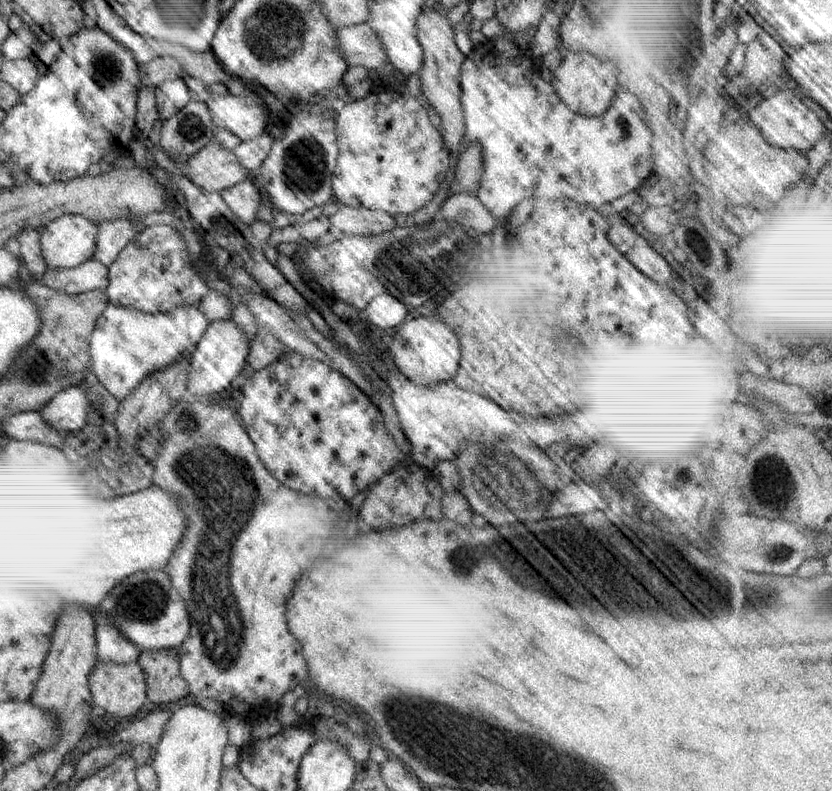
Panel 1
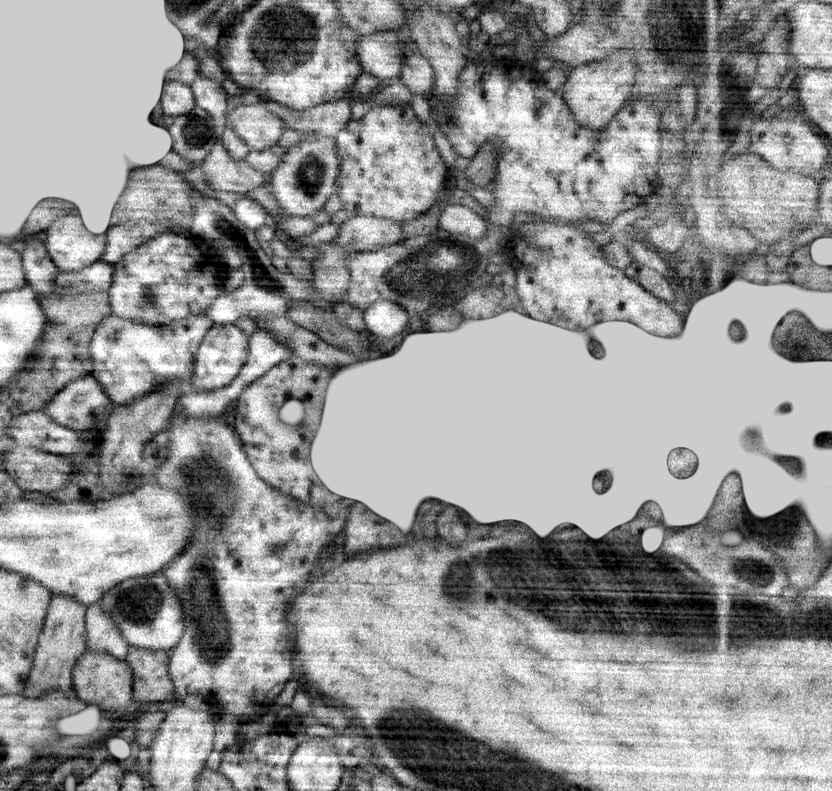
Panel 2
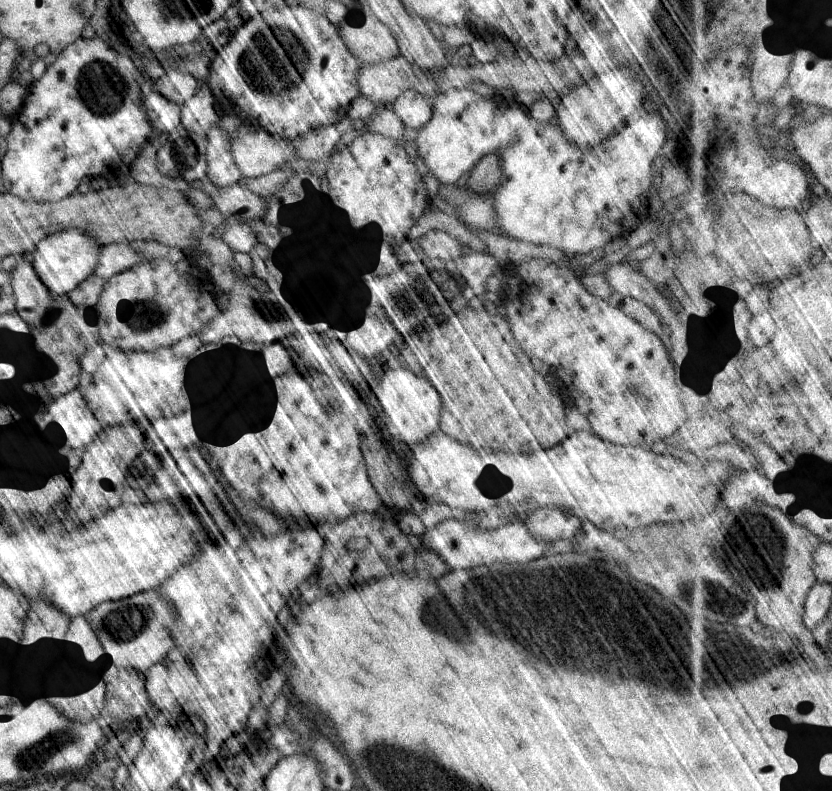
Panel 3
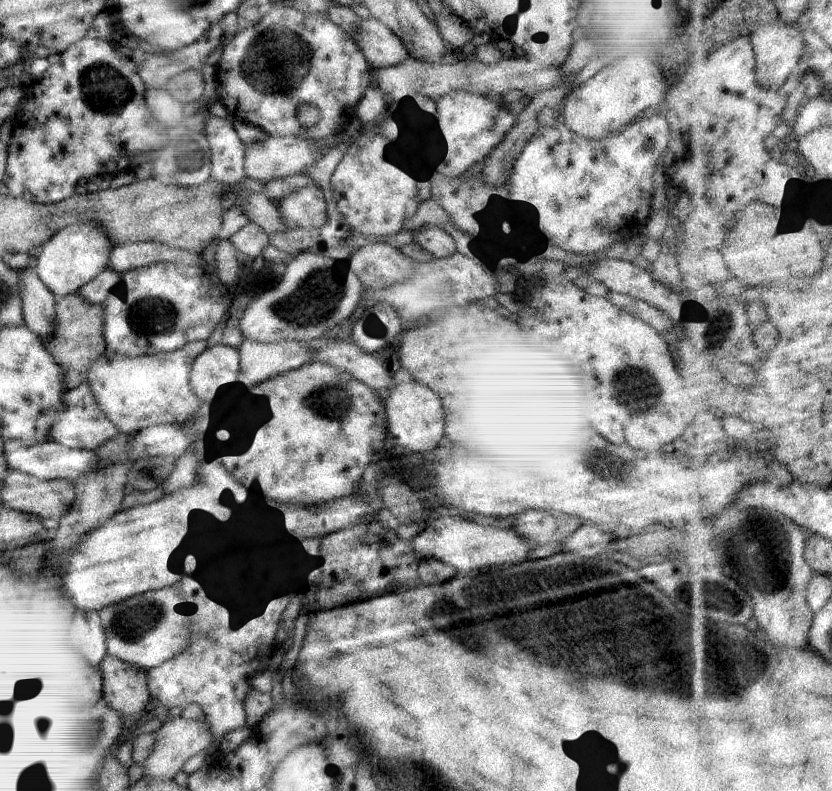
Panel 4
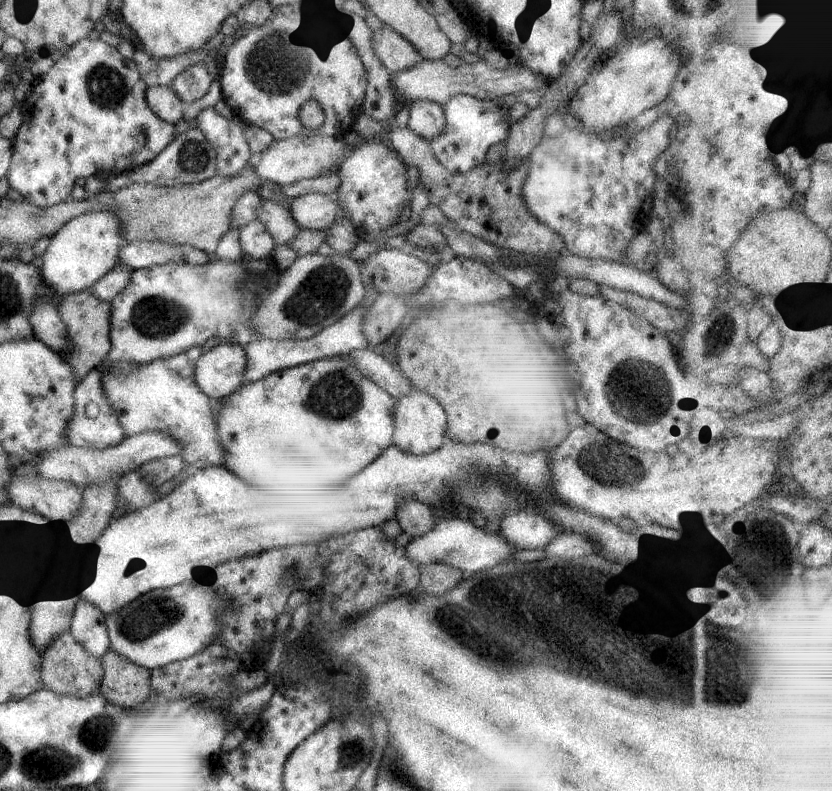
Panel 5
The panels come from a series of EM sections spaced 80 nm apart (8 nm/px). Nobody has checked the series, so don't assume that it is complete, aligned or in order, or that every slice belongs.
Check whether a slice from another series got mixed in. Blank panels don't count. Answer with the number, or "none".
none

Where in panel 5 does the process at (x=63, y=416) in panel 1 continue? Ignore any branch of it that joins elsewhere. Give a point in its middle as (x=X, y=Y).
(x=94, y=426)

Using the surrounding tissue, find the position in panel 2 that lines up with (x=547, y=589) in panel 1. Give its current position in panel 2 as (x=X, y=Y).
(x=535, y=604)

